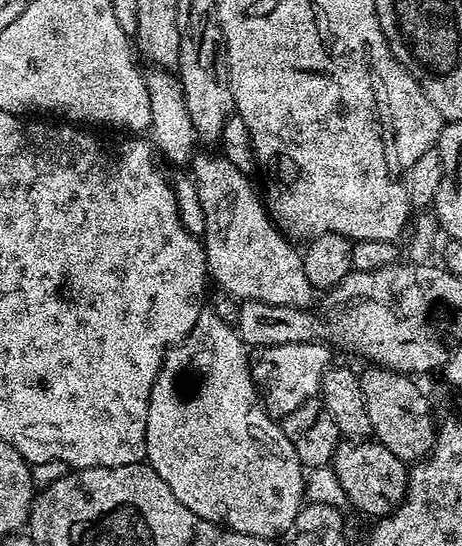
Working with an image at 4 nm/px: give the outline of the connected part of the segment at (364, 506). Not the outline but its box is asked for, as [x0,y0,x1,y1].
[331,441,409,517]

